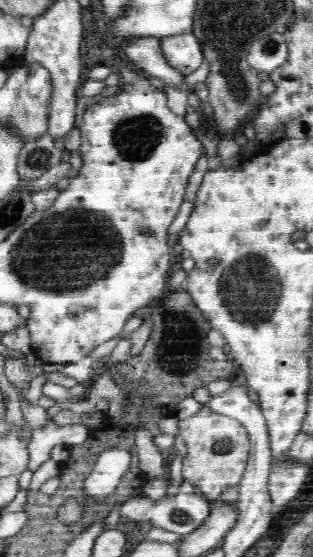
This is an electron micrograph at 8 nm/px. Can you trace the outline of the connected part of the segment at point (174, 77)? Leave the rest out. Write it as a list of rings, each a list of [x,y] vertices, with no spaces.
[[[158,39],[132,40],[124,47],[124,53],[144,73],[157,77],[170,87],[182,87],[185,75],[164,56]]]

